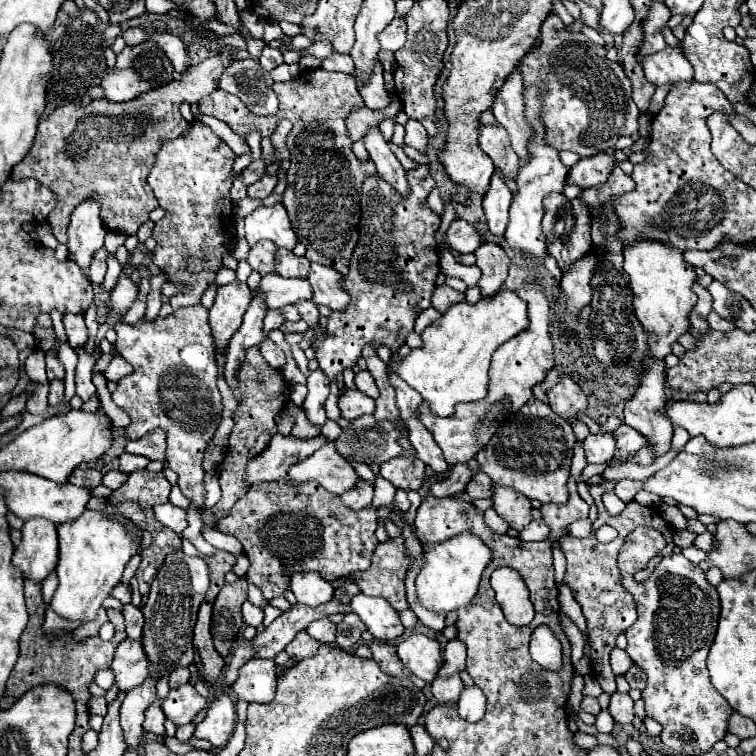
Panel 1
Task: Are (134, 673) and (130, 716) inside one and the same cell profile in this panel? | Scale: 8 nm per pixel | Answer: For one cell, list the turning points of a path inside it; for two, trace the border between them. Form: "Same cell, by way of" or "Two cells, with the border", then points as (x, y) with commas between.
Two cells, with the border (126, 692), (128, 692), (130, 689), (134, 689), (134, 687), (138, 687), (138, 685), (141, 685), (147, 679), (147, 676), (150, 675)

